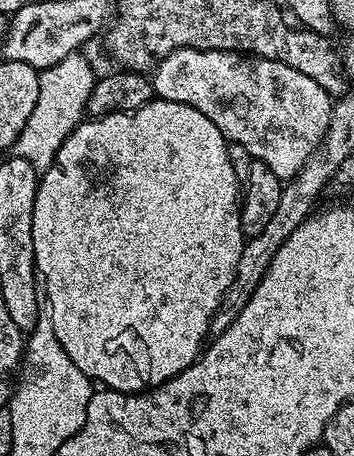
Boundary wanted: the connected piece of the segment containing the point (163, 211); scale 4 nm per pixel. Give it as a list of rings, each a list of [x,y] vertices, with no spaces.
[[[153,99],[141,109],[134,110],[133,113],[115,113],[114,115],[94,117],[81,121],[76,130],[64,140],[62,147],[58,147],[58,155],[52,160],[51,167],[43,170],[36,187],[34,227],[32,228],[36,272],[42,278],[42,293],[46,298],[46,307],[50,311],[50,319],[54,319],[54,335],[58,335],[58,343],[62,343],[62,351],[66,351],[70,363],[74,363],[74,367],[78,367],[78,371],[82,371],[87,377],[91,377],[93,382],[99,383],[103,388],[117,389],[119,393],[127,393],[129,395],[156,389],[159,385],[165,385],[171,377],[176,377],[182,371],[189,369],[205,348],[206,340],[204,341],[204,337],[207,338],[209,336],[212,316],[218,311],[219,305],[223,303],[227,289],[234,283],[235,272],[238,271],[239,255],[242,253],[246,242],[244,232],[240,226],[242,189],[234,177],[233,168],[230,167],[229,156],[227,155],[228,144],[229,142],[224,140],[222,131],[218,131],[218,127],[214,127],[214,123],[210,123],[210,119],[206,119],[206,115],[202,115],[202,111],[194,111],[194,107],[186,107],[186,103]]]

